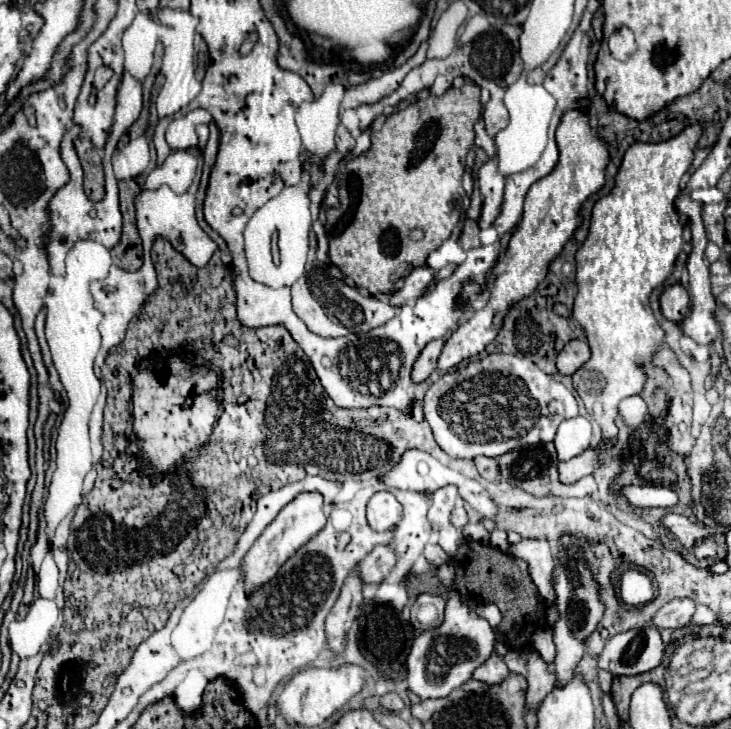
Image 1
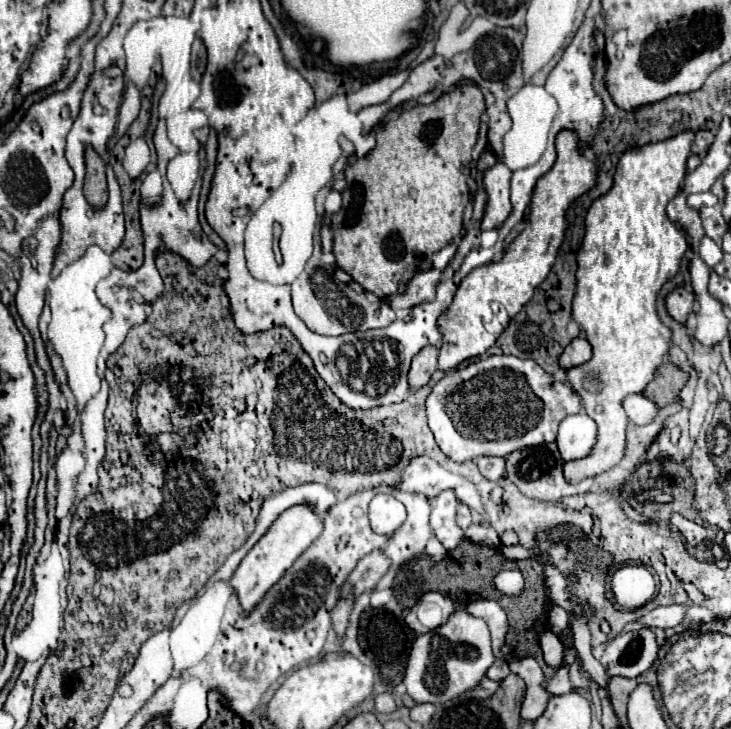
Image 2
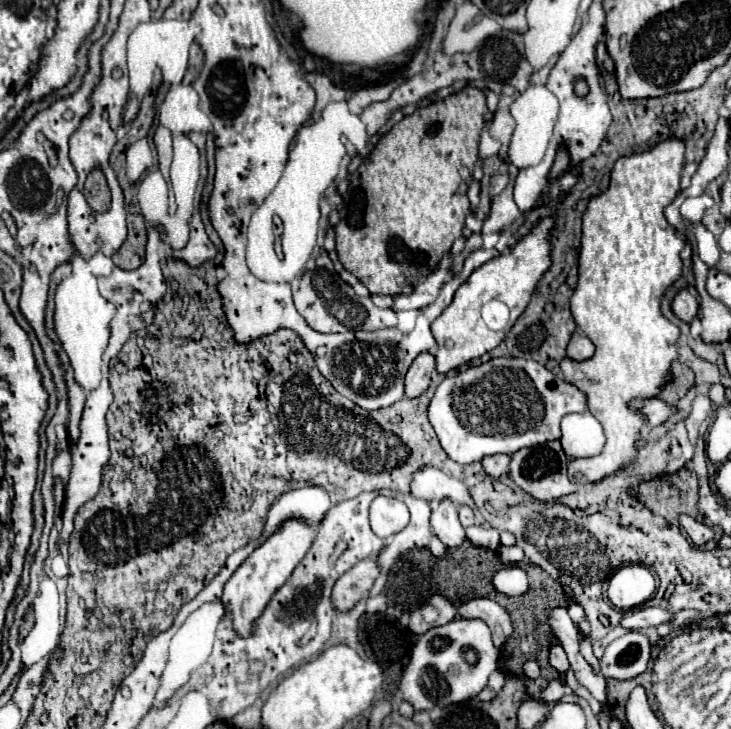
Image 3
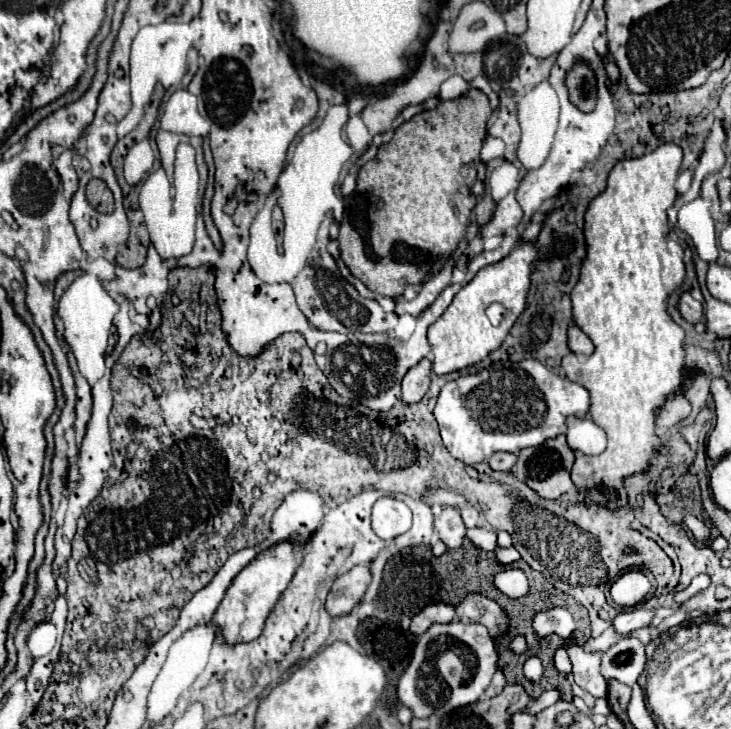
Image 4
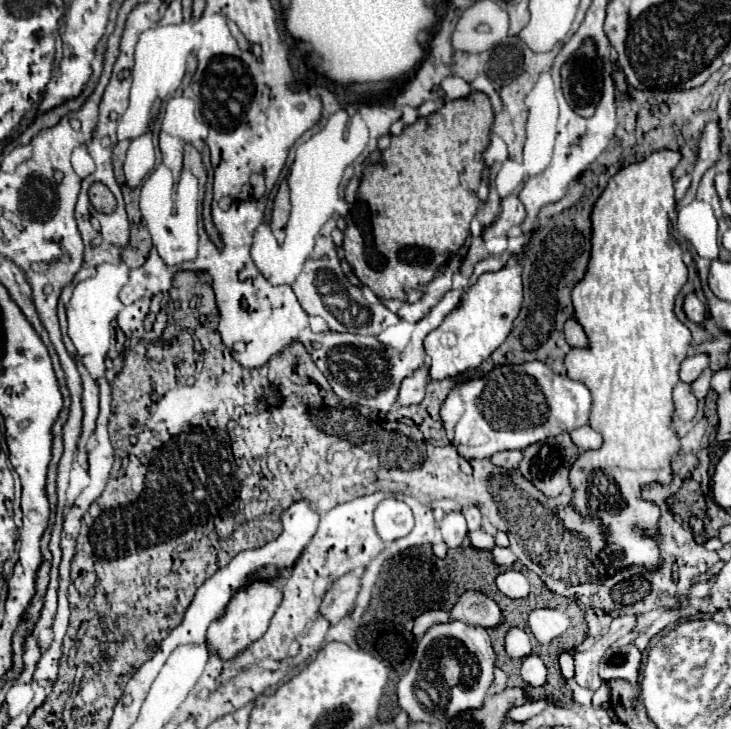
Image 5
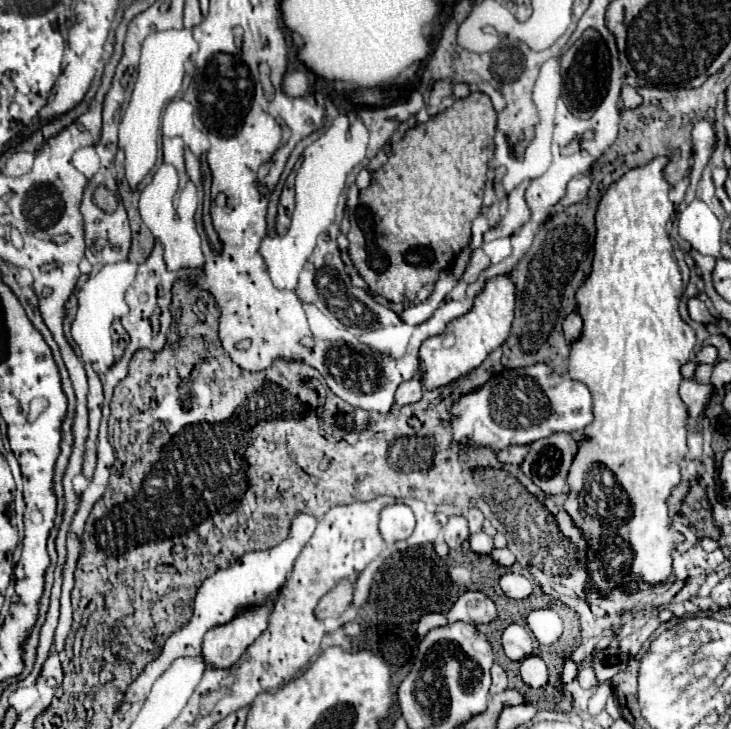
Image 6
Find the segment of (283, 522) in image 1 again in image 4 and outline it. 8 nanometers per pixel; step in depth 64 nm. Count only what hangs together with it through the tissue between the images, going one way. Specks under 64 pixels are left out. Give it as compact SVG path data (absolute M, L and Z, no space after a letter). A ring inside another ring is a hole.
M282 542L278 546L272 546L270 550L262 552L256 560L252 560L232 582L232 586L226 592L226 598L222 600L220 608L216 610L212 622L218 630L218 634L226 640L226 644L240 644L240 642L252 642L256 640L262 630L264 622L270 616L272 608L280 600L284 588L288 586L296 566L300 564L304 556L306 544L292 544Z

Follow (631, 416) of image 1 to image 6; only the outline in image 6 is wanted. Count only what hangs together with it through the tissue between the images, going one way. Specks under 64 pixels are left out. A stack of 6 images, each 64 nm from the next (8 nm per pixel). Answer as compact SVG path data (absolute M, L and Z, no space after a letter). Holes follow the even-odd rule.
M696 378L684 380L684 384L680 386L680 396L684 398L684 404L688 406L690 418L696 418L700 412L704 412L706 404L710 402L712 390L714 390L712 384L702 384Z

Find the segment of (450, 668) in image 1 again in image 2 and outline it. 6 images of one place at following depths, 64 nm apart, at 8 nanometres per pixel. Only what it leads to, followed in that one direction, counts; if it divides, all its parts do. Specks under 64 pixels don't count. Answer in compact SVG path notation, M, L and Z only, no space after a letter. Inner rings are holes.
M458 606L446 624L416 638L402 682L406 694L416 704L444 704L468 690L474 690L482 678L486 678L494 660L496 656L490 646L488 626L484 620L470 616L462 606Z

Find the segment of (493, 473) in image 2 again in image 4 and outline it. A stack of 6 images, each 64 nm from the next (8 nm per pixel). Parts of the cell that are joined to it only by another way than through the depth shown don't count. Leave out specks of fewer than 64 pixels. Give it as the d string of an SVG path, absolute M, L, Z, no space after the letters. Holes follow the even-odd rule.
M496 452L490 458L492 470L512 470L514 464L516 464L516 454L510 454L510 452Z

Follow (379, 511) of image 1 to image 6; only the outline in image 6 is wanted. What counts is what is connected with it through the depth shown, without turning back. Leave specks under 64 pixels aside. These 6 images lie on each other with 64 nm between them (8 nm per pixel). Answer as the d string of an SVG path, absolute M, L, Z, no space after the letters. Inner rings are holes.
M390 504L380 514L380 532L386 542L398 542L414 532L416 518L406 504Z

